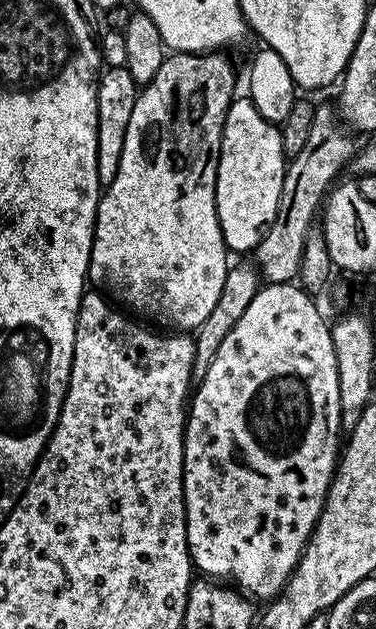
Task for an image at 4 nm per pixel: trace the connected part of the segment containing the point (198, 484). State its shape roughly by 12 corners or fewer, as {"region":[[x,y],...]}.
{"region":[[259,287],[188,404],[186,541],[269,602],[340,459],[331,325]]}

